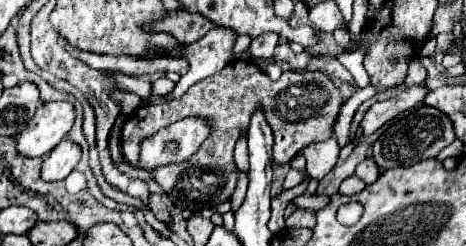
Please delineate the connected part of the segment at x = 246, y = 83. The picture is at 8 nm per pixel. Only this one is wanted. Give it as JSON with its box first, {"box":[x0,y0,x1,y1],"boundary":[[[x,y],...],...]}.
{"box":[123,61,343,215],"boundary":[[[231,61],[223,71],[195,83],[181,99],[173,99],[159,105],[141,105],[133,111],[129,121],[123,125],[123,155],[129,163],[137,161],[135,143],[143,137],[155,135],[161,127],[171,125],[183,117],[199,115],[207,117],[213,125],[213,133],[199,147],[195,157],[179,165],[165,165],[153,171],[155,181],[163,191],[173,197],[175,205],[185,213],[193,215],[201,209],[213,209],[227,197],[231,197],[237,183],[237,167],[233,161],[233,147],[241,129],[247,129],[247,119],[253,113],[253,105],[263,101],[265,117],[275,135],[273,159],[275,163],[289,163],[303,147],[327,141],[333,135],[333,125],[343,105],[343,97],[333,79],[321,71],[287,71],[277,81],[271,81],[251,61]]]}

